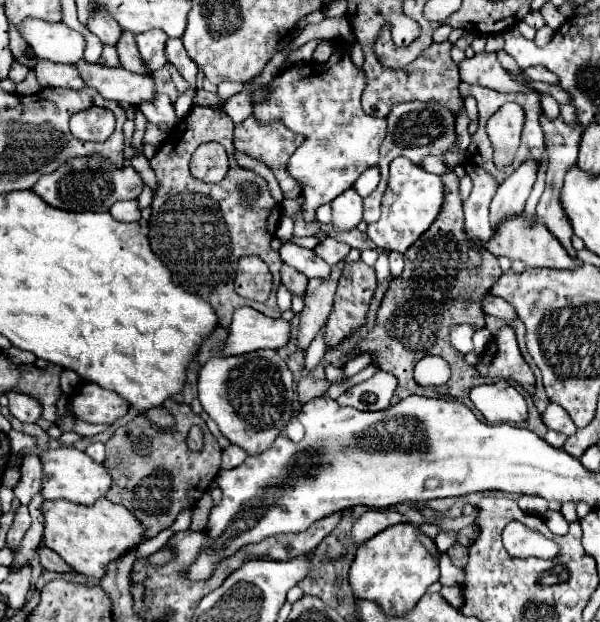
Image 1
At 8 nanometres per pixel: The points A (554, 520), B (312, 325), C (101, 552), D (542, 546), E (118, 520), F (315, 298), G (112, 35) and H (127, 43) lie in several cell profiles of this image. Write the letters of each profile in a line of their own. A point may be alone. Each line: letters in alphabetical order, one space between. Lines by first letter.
A
B F
C E
D
G
H

